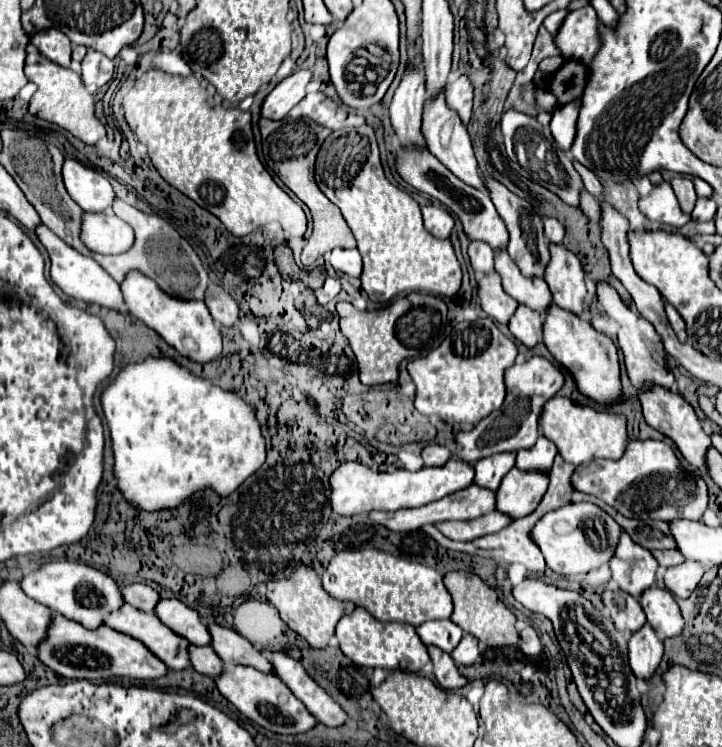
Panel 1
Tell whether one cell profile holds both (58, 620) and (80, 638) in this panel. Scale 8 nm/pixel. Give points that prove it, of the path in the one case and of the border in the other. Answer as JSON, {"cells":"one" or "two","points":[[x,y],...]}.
{"cells":"one","points":[[69,629]]}

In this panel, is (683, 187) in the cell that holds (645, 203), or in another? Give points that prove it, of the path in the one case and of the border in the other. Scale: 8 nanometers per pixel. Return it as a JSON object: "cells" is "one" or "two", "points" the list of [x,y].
{"cells":"two","points":[[670,182],[680,204],[681,211],[690,214]]}

